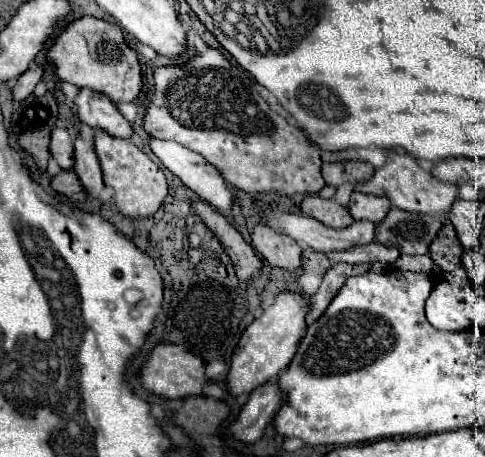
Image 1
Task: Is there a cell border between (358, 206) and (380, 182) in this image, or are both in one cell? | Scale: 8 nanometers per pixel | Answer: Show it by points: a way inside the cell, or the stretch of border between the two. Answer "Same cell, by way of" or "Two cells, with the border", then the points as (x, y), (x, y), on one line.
Two cells, with the border (355, 189), (358, 192), (367, 195), (374, 195), (377, 197), (387, 198), (390, 201), (390, 208)

